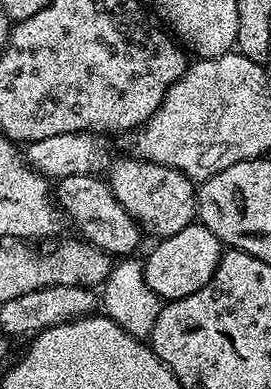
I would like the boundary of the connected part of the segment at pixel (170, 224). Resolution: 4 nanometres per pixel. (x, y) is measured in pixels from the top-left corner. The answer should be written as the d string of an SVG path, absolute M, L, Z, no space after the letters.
M131 158L116 160L106 172L106 179L114 198L134 218L145 233L152 238L163 238L186 230L197 219L196 193L197 185L186 174L161 164L151 164L149 160Z

